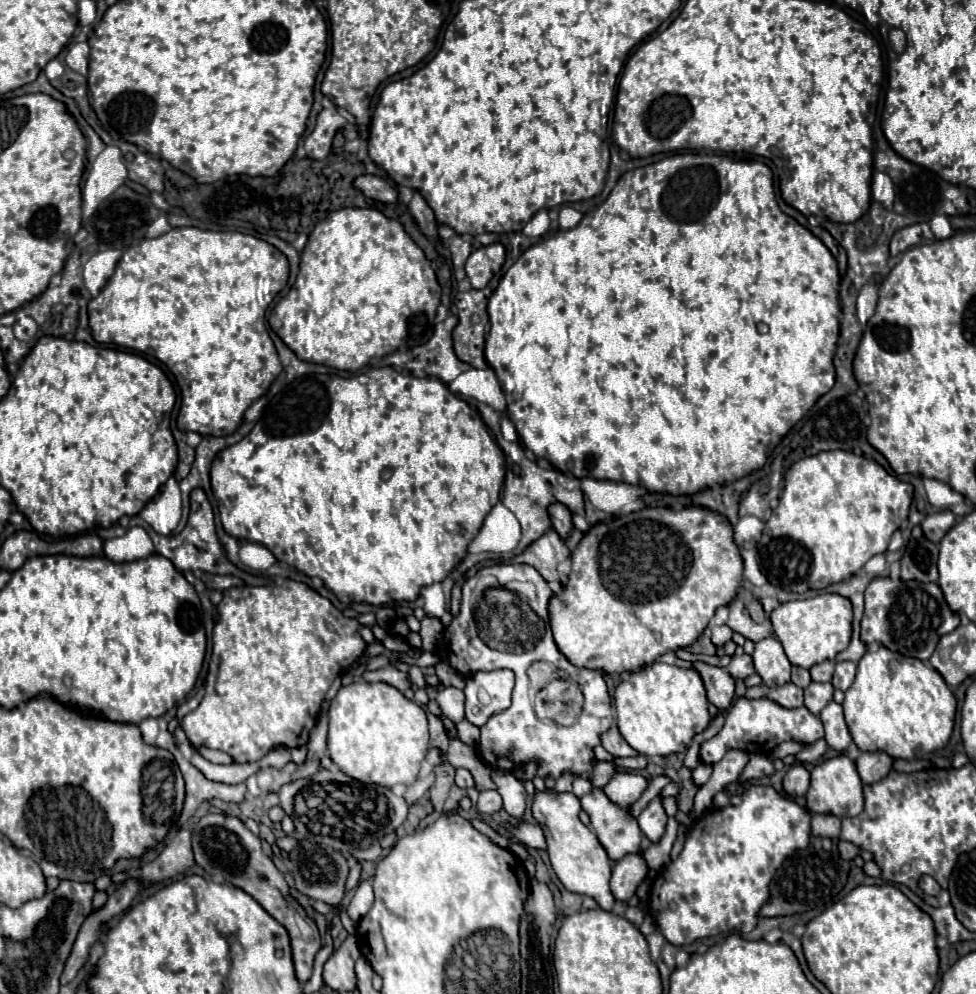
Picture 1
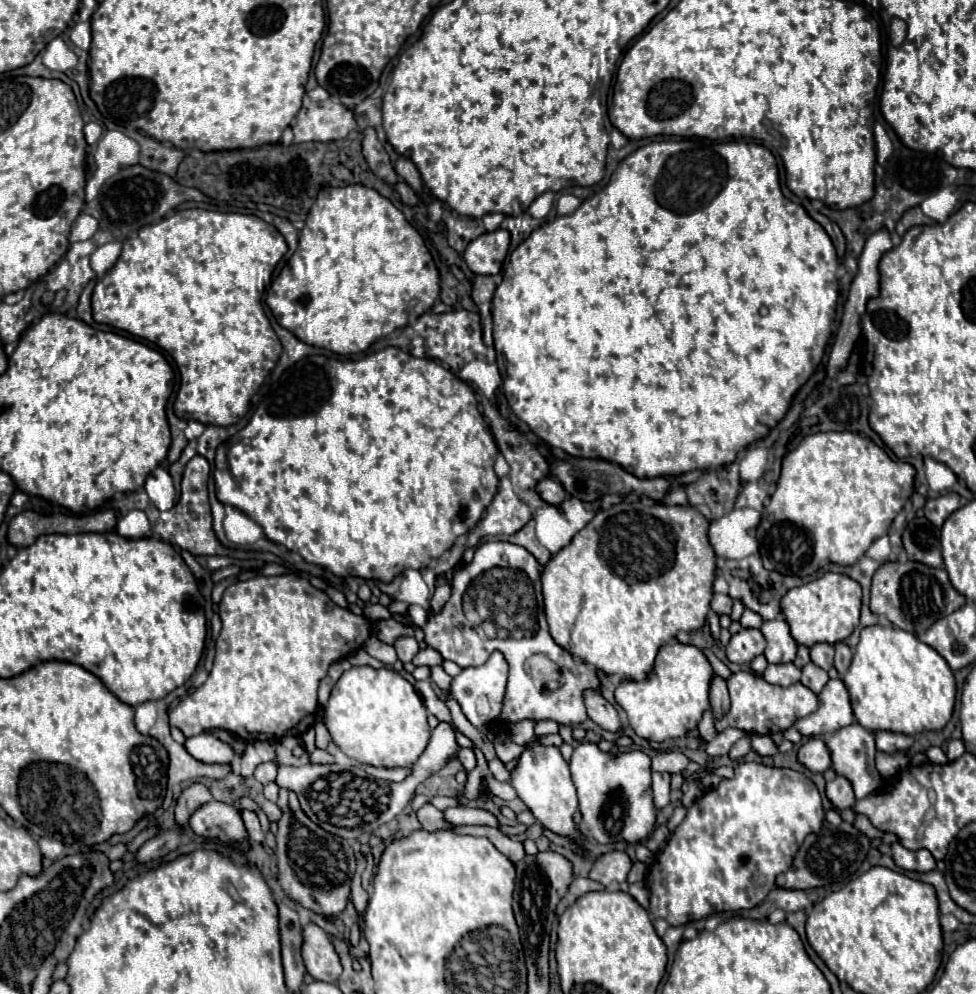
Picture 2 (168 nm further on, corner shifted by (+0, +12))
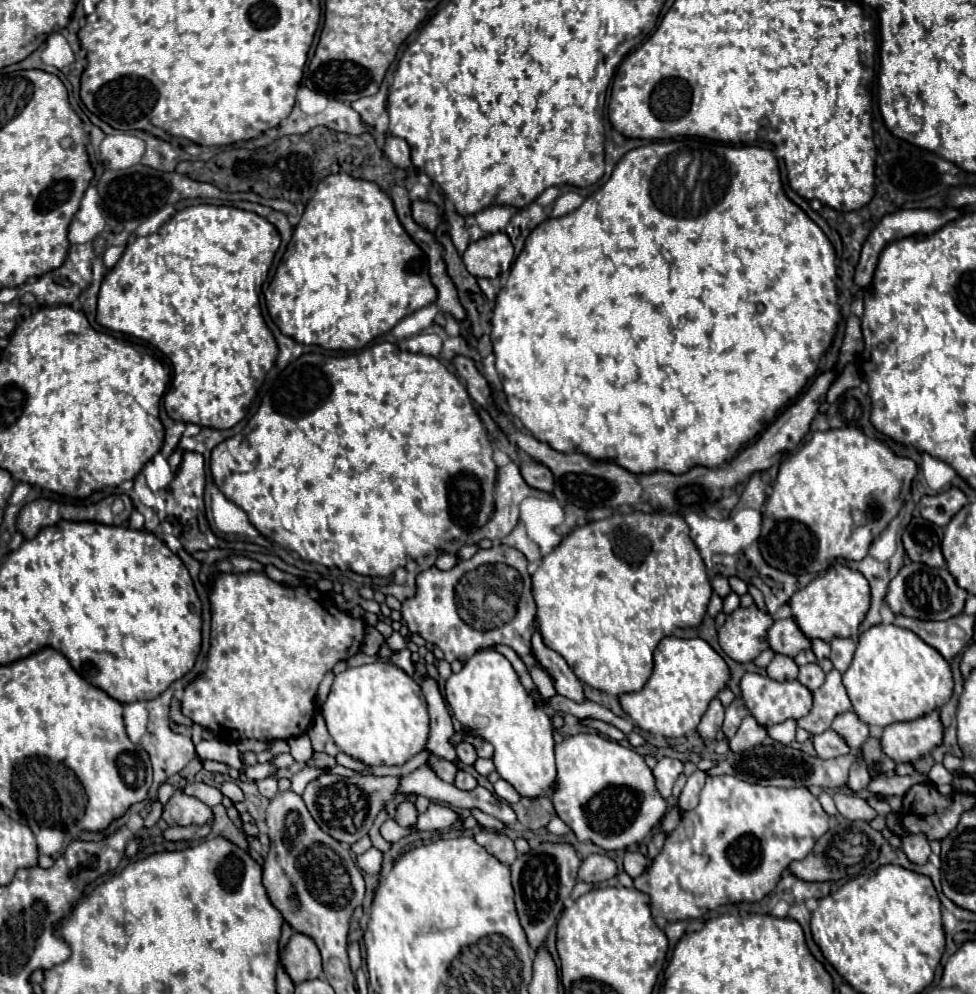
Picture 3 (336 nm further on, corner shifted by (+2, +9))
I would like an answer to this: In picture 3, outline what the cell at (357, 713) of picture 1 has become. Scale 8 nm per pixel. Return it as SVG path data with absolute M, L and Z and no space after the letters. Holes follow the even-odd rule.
M375 661L335 675L321 713L335 745L367 767L403 765L427 743L429 715L423 691L413 677L389 661Z

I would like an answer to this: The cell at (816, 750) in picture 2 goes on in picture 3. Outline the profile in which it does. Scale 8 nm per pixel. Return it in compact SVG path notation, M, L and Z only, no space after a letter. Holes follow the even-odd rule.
M827 729L821 735L815 735L813 737L813 747L815 747L819 759L833 759L833 757L847 755L851 751L845 745L845 741L841 741L841 737L837 737L837 733L833 733L833 729Z

